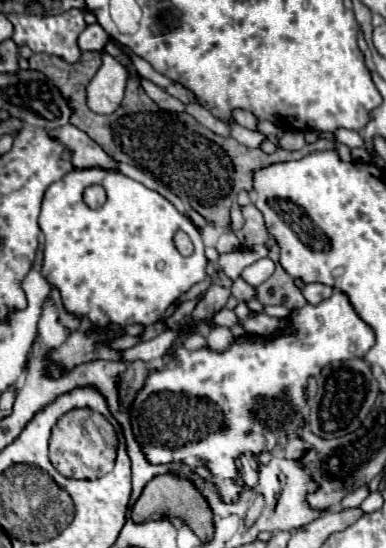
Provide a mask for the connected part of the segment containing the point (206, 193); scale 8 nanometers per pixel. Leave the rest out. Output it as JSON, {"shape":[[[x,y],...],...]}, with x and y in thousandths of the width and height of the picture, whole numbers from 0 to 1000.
{"shape":[[[218,95],[202,117],[171,117],[166,109],[119,99],[83,99],[73,113],[83,128],[119,135],[150,157],[150,164],[176,179],[192,201],[181,215],[192,230],[218,237],[295,292],[342,299],[363,307],[373,318],[383,318],[389,325],[409,328],[415,339],[451,350],[477,372],[492,372],[508,387],[518,387],[539,401],[539,409],[549,409],[565,420],[591,416],[596,376],[606,372],[611,354],[622,347],[653,347],[653,318],[668,307],[689,307],[689,299],[715,299],[715,296],[777,292],[803,277],[834,277],[855,270],[870,274],[865,255],[824,255],[813,263],[793,263],[772,277],[746,277],[725,270],[710,281],[684,281],[668,270],[627,266],[606,252],[575,252],[544,241],[482,204],[477,212],[461,212],[415,201],[368,164],[352,139],[332,146],[326,175],[311,197],[285,212],[264,212],[238,204],[223,190],[223,157],[264,120],[264,95]]]}

